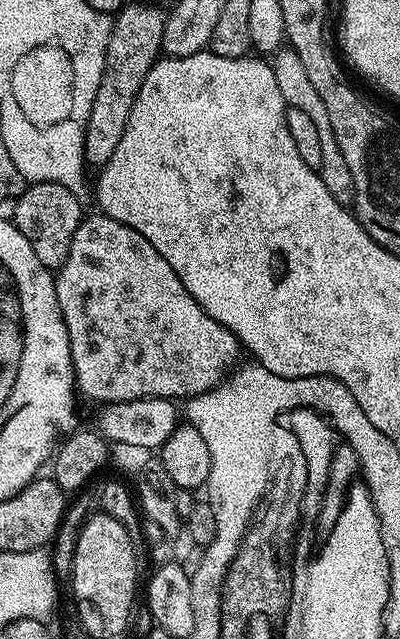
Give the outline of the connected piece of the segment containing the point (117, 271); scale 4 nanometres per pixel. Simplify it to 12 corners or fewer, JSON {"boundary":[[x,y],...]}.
{"boundary":[[83,216],[57,270],[77,392],[189,399],[239,364],[168,259]]}

